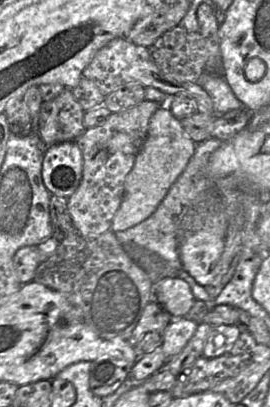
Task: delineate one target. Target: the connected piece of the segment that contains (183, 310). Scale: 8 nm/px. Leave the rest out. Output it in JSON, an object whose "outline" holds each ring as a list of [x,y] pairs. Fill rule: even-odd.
{"outline":[[[169,276],[155,283],[155,300],[174,318],[189,316],[195,297],[186,281]]]}

